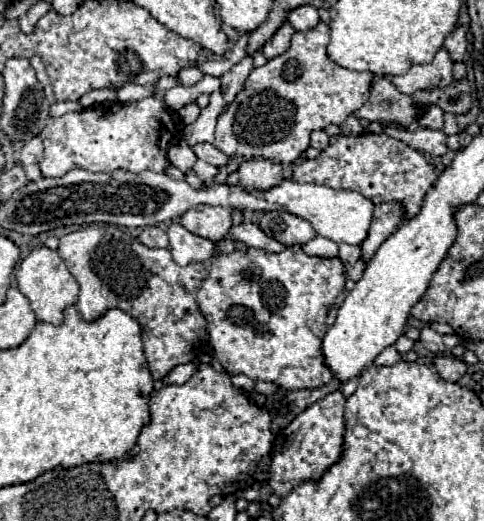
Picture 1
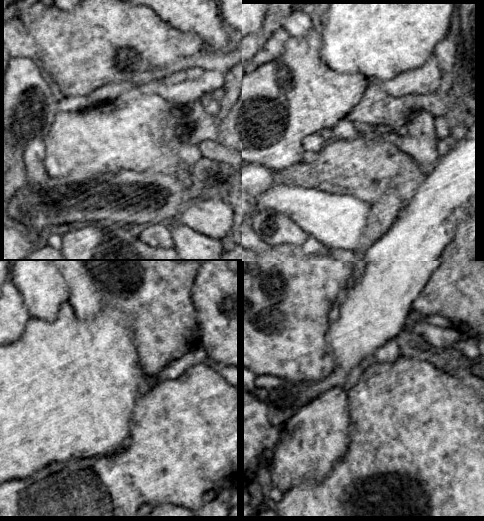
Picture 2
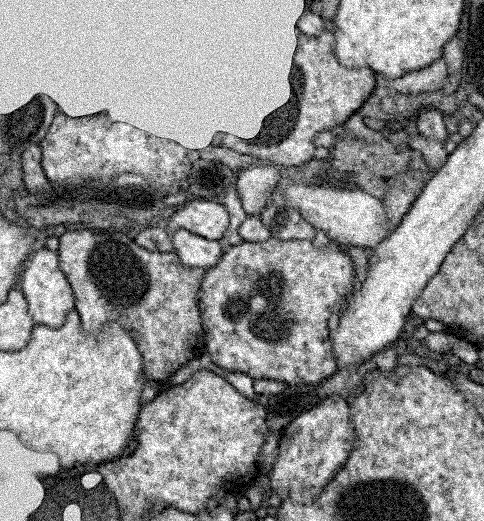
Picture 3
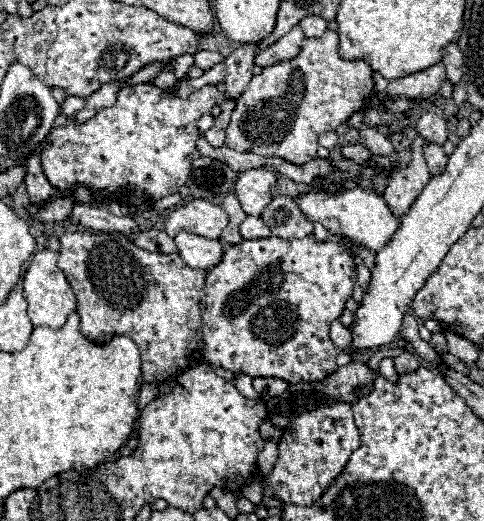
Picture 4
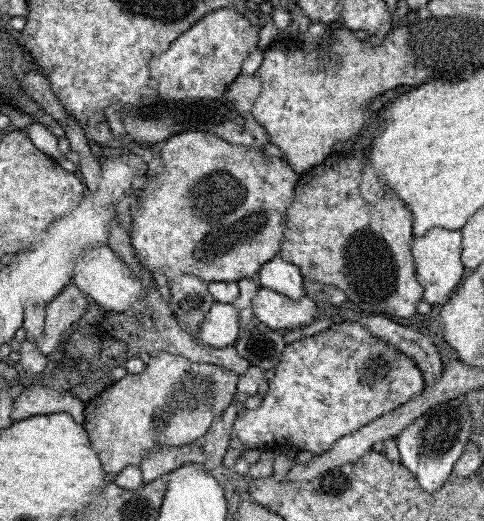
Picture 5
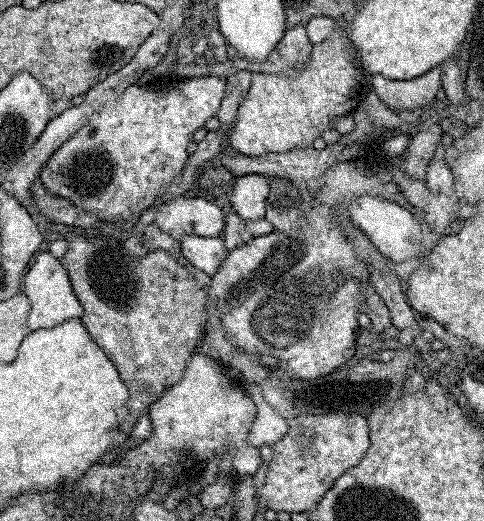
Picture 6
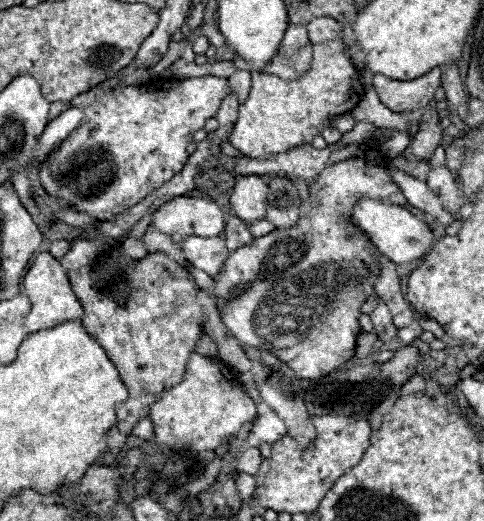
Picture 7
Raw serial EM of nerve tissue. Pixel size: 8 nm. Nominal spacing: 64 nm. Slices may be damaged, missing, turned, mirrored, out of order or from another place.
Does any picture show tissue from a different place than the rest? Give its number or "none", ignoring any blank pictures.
none

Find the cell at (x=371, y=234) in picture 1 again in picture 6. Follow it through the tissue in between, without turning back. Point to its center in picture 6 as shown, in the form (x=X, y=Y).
(x=421, y=153)

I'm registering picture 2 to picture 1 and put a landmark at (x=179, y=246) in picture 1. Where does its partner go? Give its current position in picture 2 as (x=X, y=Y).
(x=182, y=244)

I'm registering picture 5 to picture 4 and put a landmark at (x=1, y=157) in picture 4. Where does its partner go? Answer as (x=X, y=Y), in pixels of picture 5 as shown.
(x=462, y=404)

